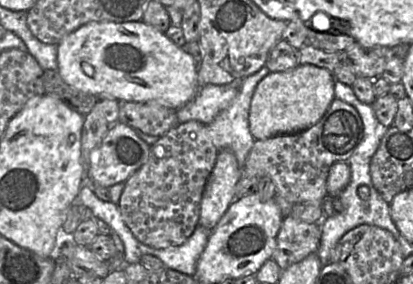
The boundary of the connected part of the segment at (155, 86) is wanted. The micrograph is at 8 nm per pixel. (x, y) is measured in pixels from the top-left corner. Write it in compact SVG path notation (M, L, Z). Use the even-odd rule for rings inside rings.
M143 20L123 23L111 21L91 21L66 35L57 47L58 72L63 80L70 86L94 96L98 94L108 94L117 100L132 102L157 102L173 109L179 109L190 102L201 88L197 79L198 64L193 56L190 55L184 48L178 47L166 36L164 32L148 23L145 23Z

